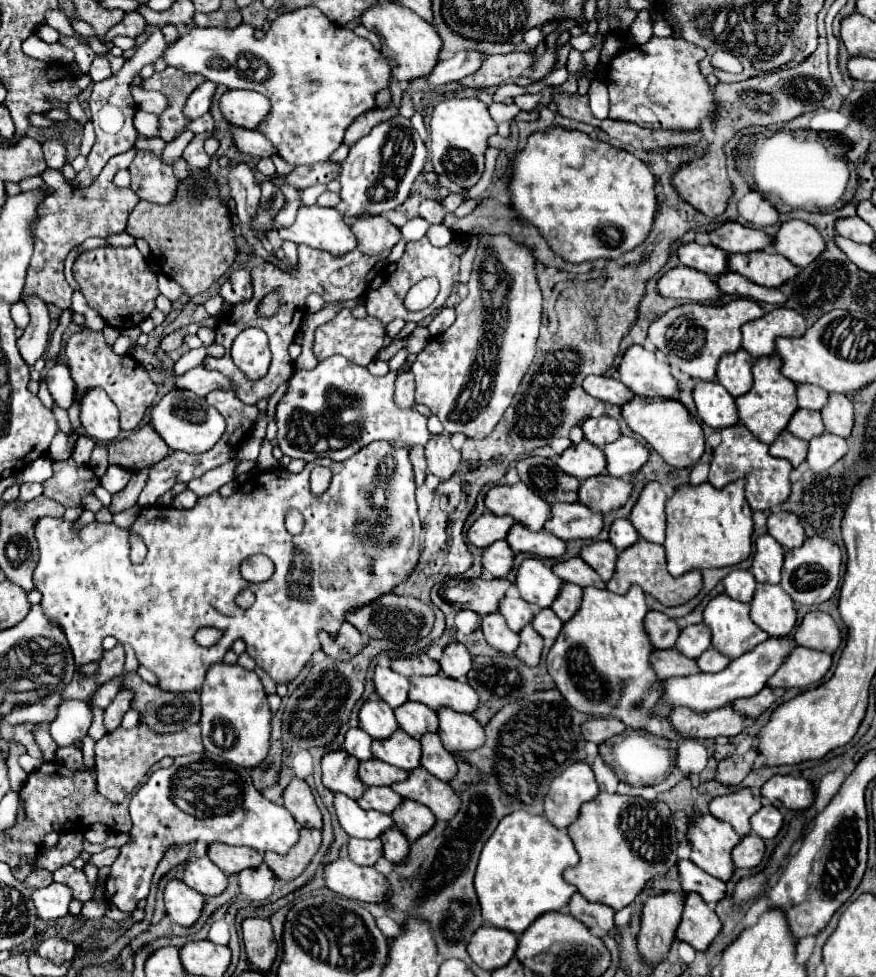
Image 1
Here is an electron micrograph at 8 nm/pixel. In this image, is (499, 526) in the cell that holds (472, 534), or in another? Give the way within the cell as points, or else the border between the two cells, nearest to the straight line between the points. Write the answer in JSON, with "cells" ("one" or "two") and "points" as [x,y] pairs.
{"cells":"one","points":[[487,533]]}

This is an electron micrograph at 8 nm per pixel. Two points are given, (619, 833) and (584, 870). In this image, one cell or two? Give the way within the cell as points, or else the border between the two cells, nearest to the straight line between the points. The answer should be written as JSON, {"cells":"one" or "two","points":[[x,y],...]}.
{"cells":"one","points":[[606,856]]}

